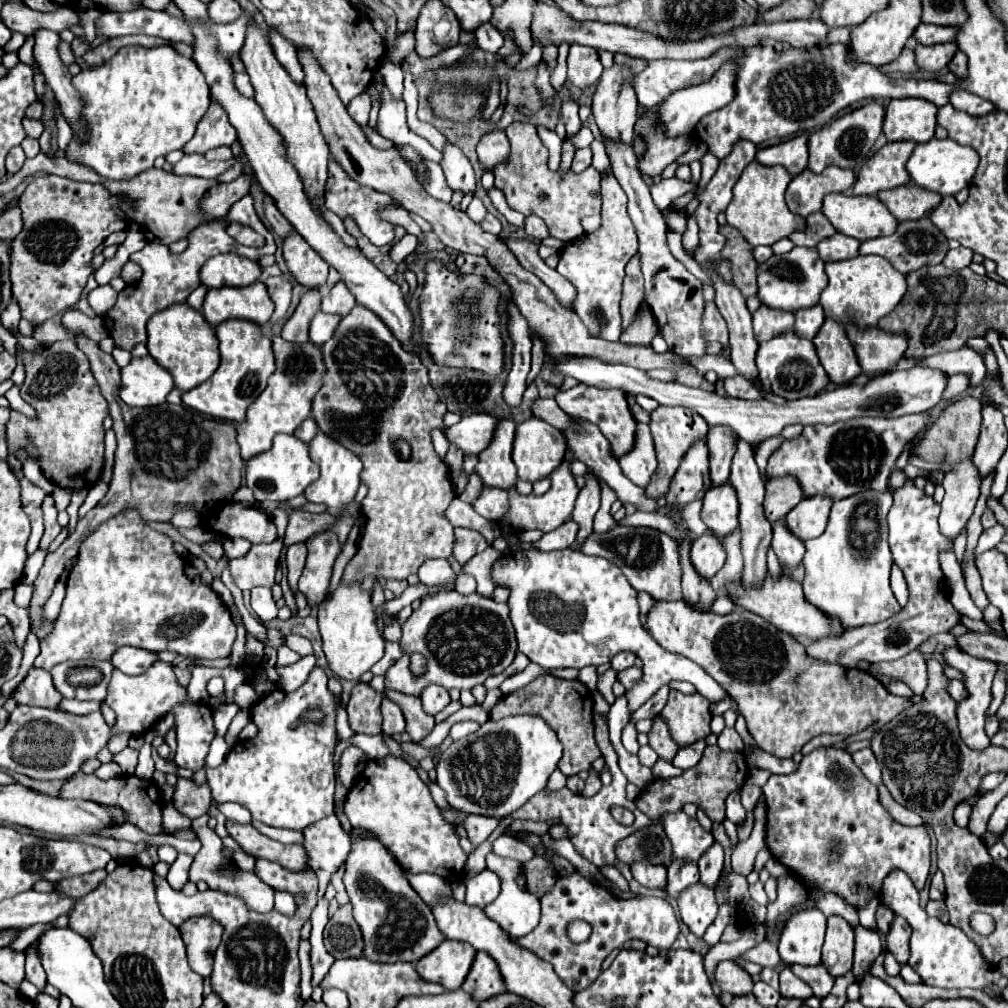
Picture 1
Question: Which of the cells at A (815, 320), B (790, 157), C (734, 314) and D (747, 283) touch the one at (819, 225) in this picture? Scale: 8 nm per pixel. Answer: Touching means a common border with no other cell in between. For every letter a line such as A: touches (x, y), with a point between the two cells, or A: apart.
A: apart
B: apart
C: apart
D: apart

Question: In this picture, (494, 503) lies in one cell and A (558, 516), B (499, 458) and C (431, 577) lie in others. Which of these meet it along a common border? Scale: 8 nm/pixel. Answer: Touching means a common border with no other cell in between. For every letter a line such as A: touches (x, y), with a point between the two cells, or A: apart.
A: touches (508, 507)
B: touches (495, 488)
C: apart

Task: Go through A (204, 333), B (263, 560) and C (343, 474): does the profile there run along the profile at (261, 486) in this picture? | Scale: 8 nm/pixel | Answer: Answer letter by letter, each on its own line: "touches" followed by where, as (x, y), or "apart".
A: apart
B: apart
C: touches (318, 466)

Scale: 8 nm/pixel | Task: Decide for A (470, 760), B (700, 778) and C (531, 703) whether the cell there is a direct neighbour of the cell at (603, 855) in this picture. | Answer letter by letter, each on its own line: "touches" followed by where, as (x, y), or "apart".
A: touches (527, 801)
B: touches (642, 811)
C: touches (594, 735)

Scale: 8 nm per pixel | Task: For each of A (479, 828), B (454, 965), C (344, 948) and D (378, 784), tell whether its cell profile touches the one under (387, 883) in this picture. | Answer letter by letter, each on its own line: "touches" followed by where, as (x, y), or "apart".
A: apart
B: touches (428, 953)
C: touches (359, 928)
D: touches (387, 851)

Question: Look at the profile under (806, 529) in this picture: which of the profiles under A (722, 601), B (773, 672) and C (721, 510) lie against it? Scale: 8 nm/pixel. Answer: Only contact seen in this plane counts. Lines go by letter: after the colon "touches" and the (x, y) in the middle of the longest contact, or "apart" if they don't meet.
A: apart
B: apart
C: apart

